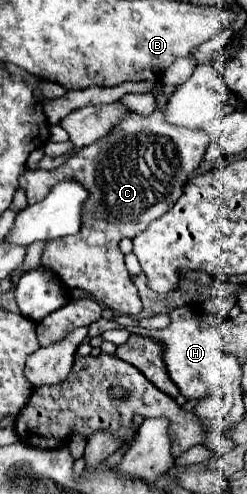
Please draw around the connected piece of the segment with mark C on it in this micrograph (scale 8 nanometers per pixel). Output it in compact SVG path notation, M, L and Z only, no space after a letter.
M161 106L149 118L131 112L105 138L81 148L77 156L69 158L57 170L27 170L19 184L29 204L41 202L63 176L65 180L79 182L89 192L81 212L81 230L75 236L49 240L41 264L57 272L69 288L93 294L111 310L129 316L139 314L139 292L125 268L119 242L123 238L135 238L153 218L163 216L177 202L189 174L201 164L207 146L209 136L205 132L165 124Z

